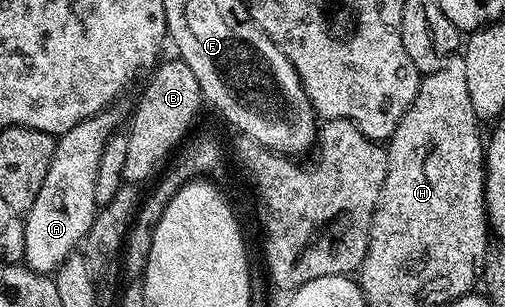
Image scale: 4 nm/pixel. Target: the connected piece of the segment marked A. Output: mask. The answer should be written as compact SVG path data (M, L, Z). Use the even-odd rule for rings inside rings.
M106 109L93 115L87 121L79 121L75 129L67 129L67 133L56 136L55 153L51 157L51 165L47 169L47 177L43 177L43 185L39 185L39 197L35 197L35 205L23 216L23 245L25 246L24 266L40 275L49 275L57 270L69 255L74 254L82 246L93 219L96 218L99 205L95 201L95 177L99 173L99 157L103 157L103 145L118 130L117 115L113 109Z

